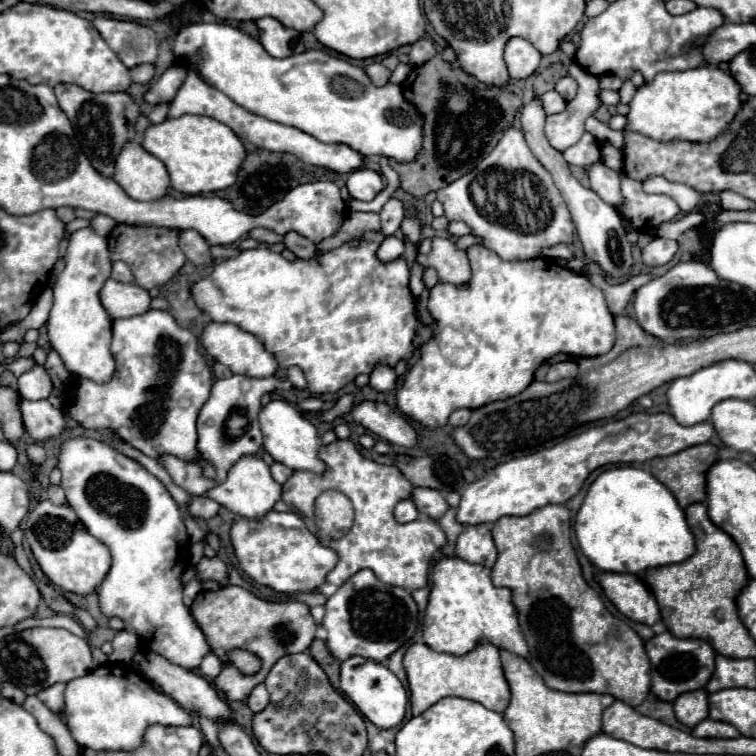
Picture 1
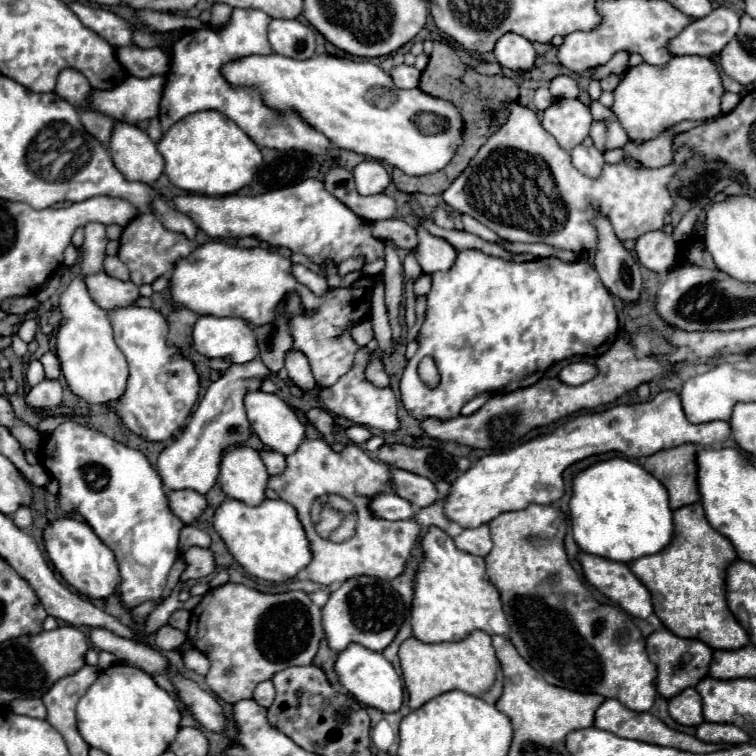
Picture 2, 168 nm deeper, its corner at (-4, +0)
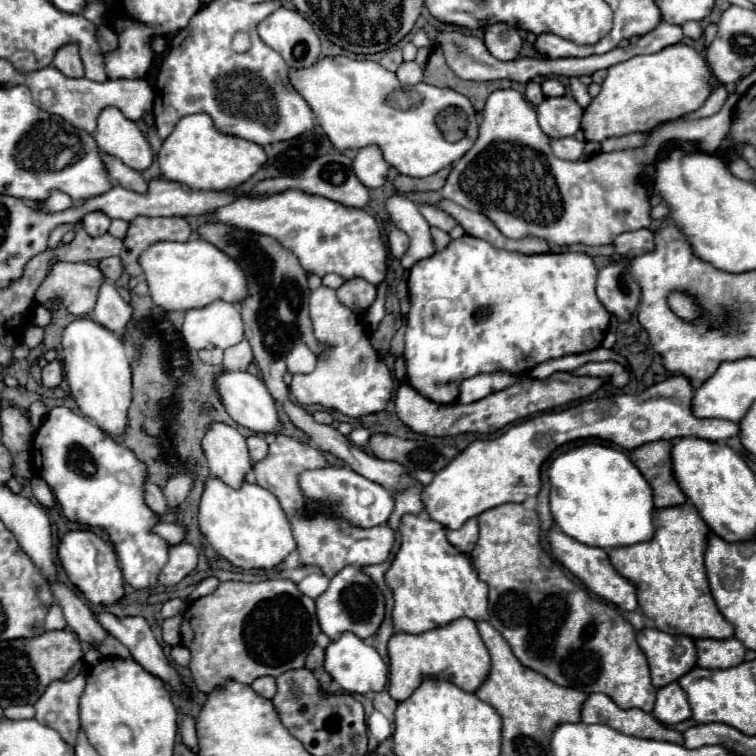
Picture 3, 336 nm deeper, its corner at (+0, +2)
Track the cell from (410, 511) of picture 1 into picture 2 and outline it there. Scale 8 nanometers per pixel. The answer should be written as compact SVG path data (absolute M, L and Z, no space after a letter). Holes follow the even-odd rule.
M378 494L370 500L370 512L382 520L408 520L414 516L412 504L396 494Z

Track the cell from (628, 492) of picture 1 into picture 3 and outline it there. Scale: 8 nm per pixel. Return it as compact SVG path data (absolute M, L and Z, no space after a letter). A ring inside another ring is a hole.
M584 444L578 448L568 450L566 454L558 456L548 470L550 476L550 508L556 524L564 534L570 538L586 544L586 546L598 546L604 550L620 548L620 546L632 546L640 542L648 542L652 534L656 532L656 526L652 522L654 506L652 506L652 488L648 482L644 482L644 476L632 460L622 452L614 450L610 446L602 444Z

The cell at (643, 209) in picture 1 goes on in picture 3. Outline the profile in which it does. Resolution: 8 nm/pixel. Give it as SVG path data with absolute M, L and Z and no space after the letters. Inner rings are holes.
M496 90L490 94L484 106L484 120L480 124L480 134L474 142L474 146L454 162L454 168L440 190L442 198L452 200L460 204L466 210L480 212L488 216L494 226L508 238L520 240L520 238L540 238L546 240L548 244L558 244L558 246L570 246L570 244L586 244L586 246L600 246L600 244L610 244L614 242L616 236L630 232L630 230L640 230L648 228L652 224L650 218L650 194L648 194L648 182L646 182L646 168L654 166L658 158L662 156L664 148L668 142L690 142L698 146L702 152L716 152L718 146L724 142L728 128L730 128L730 116L732 110L738 102L738 94L732 94L724 108L702 120L672 120L662 124L660 128L654 130L650 136L648 144L644 148L636 150L622 150L622 152L610 152L604 154L600 152L598 156L592 156L588 160L578 160L578 162L568 162L560 160L552 154L550 148L550 138L540 130L538 120L536 120L536 110L534 106L516 90Z

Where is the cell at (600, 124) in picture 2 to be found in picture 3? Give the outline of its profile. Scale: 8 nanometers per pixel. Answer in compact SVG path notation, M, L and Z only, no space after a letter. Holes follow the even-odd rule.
M686 44L668 46L656 54L634 56L608 68L600 94L584 110L582 132L586 140L602 142L610 136L652 130L664 120L674 120L698 110L714 88L714 76L694 48Z

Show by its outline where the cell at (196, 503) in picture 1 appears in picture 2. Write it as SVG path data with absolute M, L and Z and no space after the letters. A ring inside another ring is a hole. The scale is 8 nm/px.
M176 490L168 492L168 508L174 516L178 516L184 524L194 524L194 520L206 508L206 500L202 494L192 490Z

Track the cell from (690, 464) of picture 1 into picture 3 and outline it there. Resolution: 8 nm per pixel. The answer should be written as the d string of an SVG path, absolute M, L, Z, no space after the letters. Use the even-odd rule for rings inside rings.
M656 440L632 450L628 456L638 466L642 476L654 490L654 506L668 508L686 502L684 492L680 490L672 474L672 442Z

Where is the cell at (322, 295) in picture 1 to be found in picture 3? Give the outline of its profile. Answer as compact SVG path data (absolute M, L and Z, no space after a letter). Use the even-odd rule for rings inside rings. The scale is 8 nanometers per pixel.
M202 238L188 242L156 242L140 256L140 266L146 274L152 300L164 310L192 310L208 306L216 298L240 304L240 298L248 294L248 290L244 290L244 270L236 266L236 260Z

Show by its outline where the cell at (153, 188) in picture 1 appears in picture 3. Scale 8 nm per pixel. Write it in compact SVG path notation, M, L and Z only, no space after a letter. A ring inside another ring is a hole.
M118 108L102 110L102 114L98 116L98 128L94 138L100 152L120 158L132 170L144 172L154 160L152 148L136 122L124 118Z

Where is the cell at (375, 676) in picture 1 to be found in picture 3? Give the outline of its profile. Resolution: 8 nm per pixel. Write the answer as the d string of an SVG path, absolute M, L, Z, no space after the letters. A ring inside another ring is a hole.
M344 632L336 642L330 642L330 646L326 648L324 668L340 684L340 688L344 688L350 694L382 692L388 684L388 666L380 658L380 654L352 632Z

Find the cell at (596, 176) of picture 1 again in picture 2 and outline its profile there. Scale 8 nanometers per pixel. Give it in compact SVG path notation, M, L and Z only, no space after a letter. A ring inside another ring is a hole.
M578 144L576 148L570 150L570 156L572 156L572 164L580 172L584 172L586 176L592 176L592 178L596 178L604 166L604 156L594 146L586 148L584 144Z

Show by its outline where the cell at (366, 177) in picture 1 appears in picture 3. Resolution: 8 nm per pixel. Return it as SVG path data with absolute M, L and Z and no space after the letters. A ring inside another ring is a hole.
M376 146L360 148L354 158L354 174L366 188L380 188L388 176L388 164Z

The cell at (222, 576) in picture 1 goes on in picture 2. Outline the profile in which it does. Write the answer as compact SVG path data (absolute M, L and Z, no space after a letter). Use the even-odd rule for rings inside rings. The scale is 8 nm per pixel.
M198 546L188 548L184 552L184 562L186 562L186 570L180 574L180 582L198 580L214 572L214 556L208 548L198 548Z

